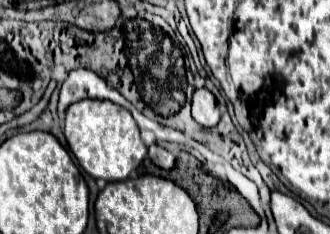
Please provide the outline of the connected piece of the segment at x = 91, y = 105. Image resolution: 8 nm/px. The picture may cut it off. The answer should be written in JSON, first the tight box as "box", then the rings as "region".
{"box":[64,100,146,182],"region":[[[80,100],[68,106],[64,136],[82,170],[92,178],[102,178],[106,182],[126,180],[130,170],[138,168],[146,158],[146,144],[140,138],[132,114],[126,108],[106,100]]]}

